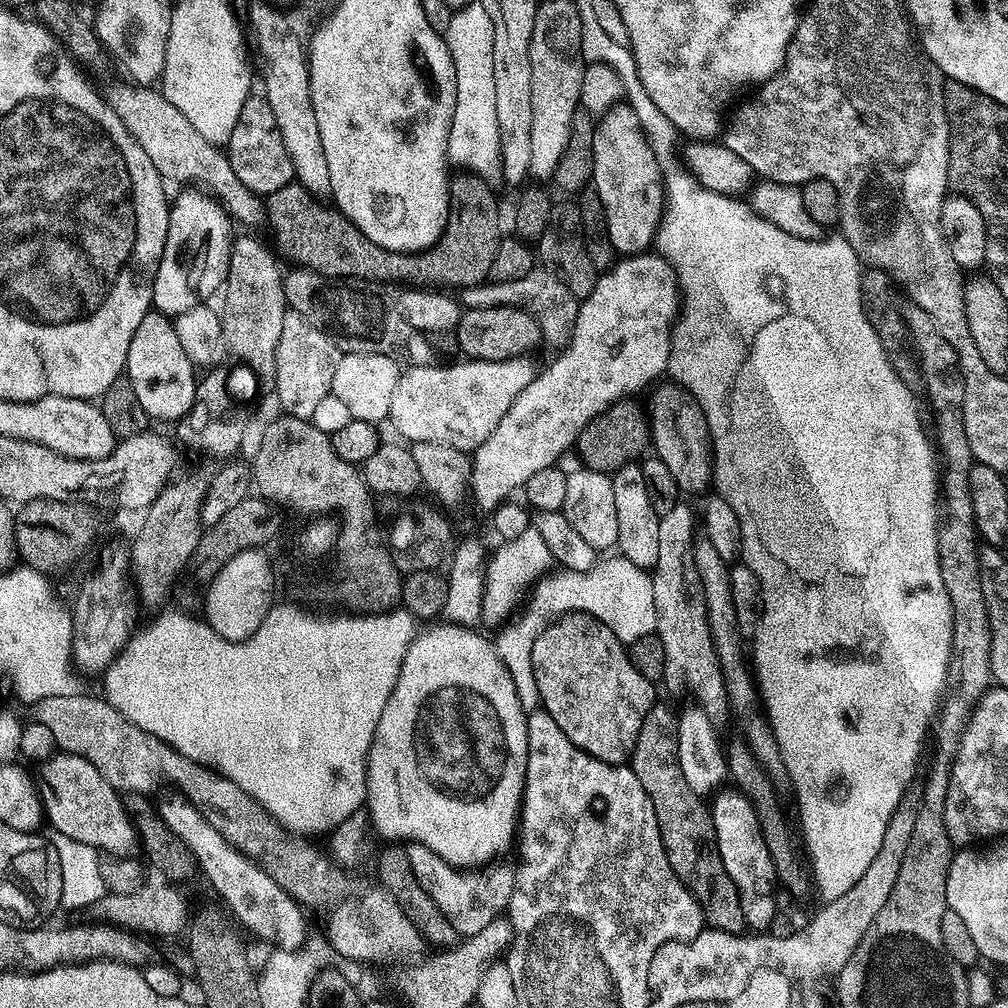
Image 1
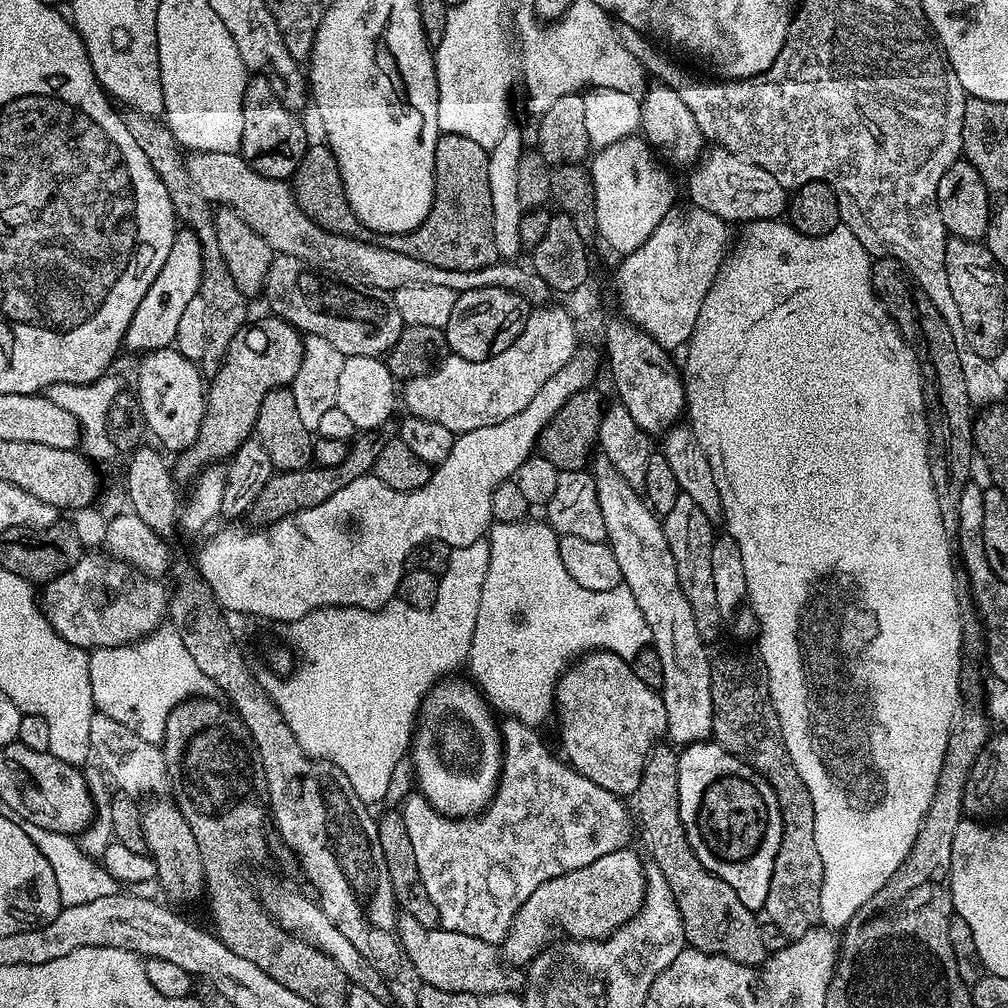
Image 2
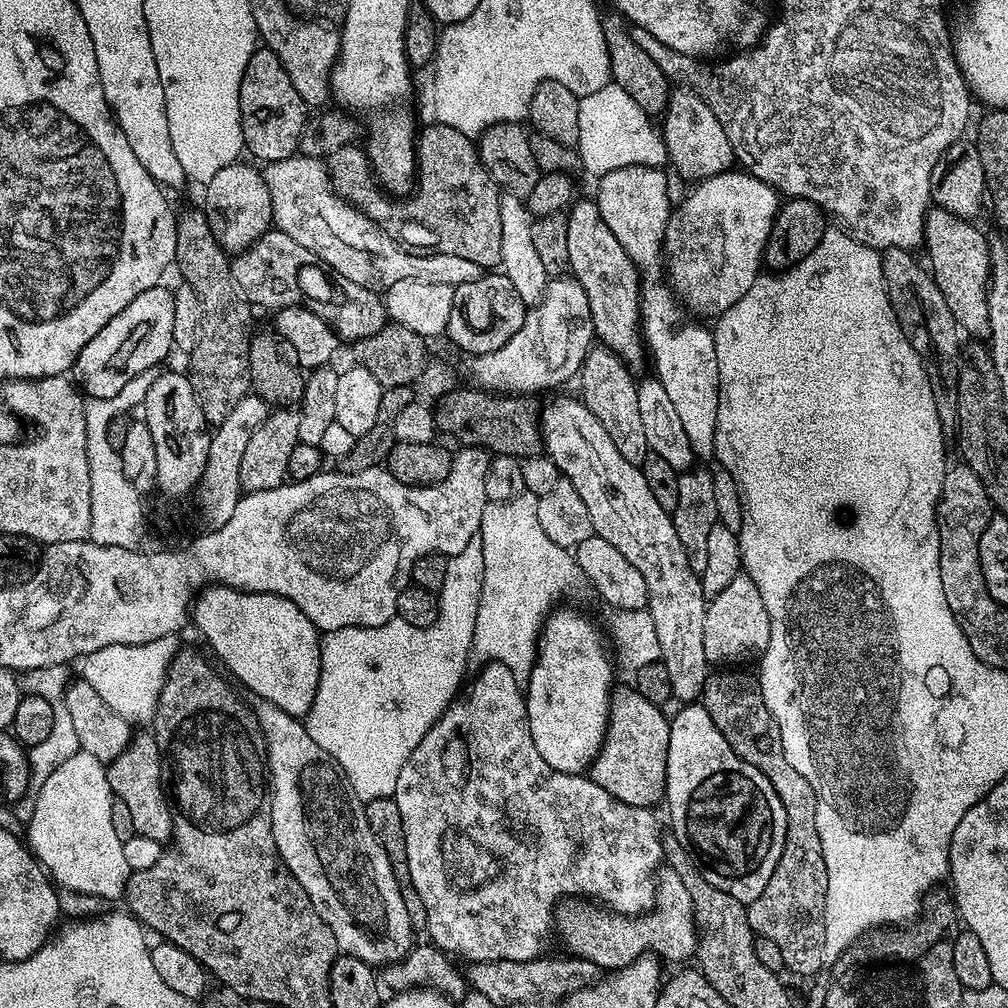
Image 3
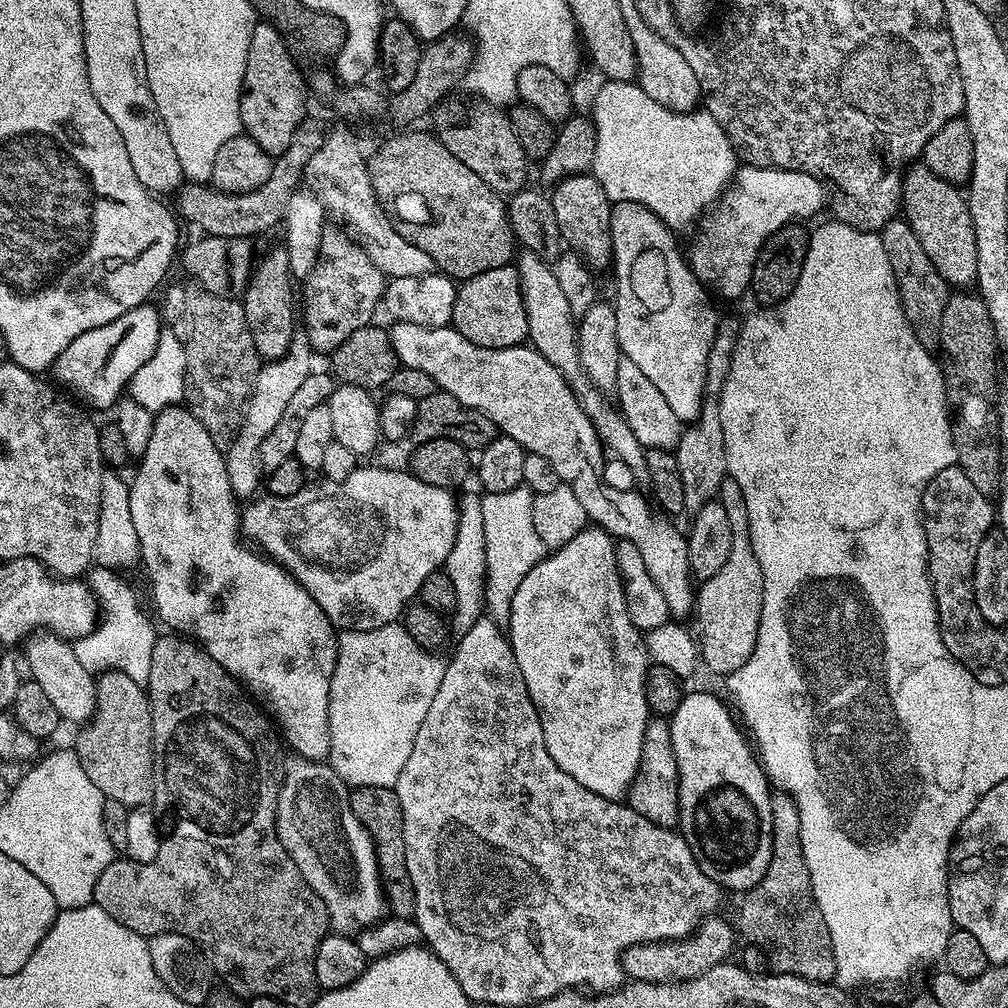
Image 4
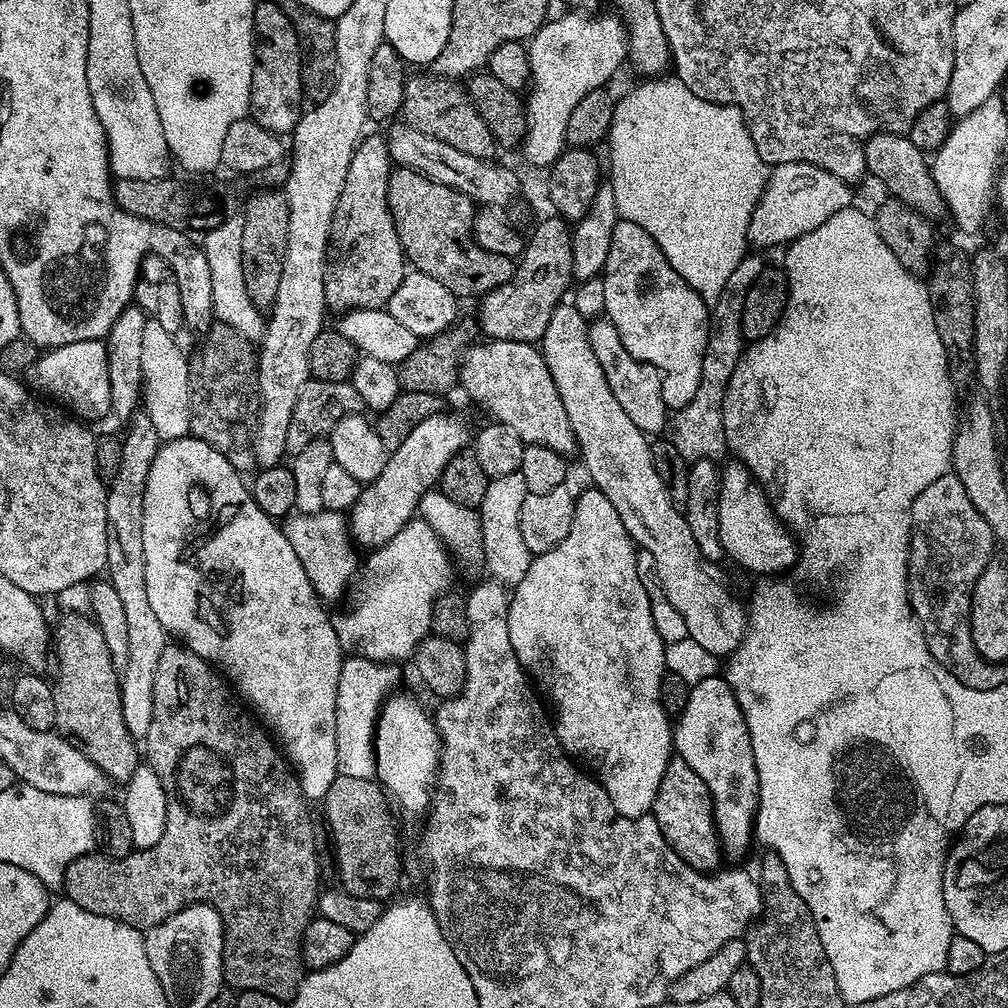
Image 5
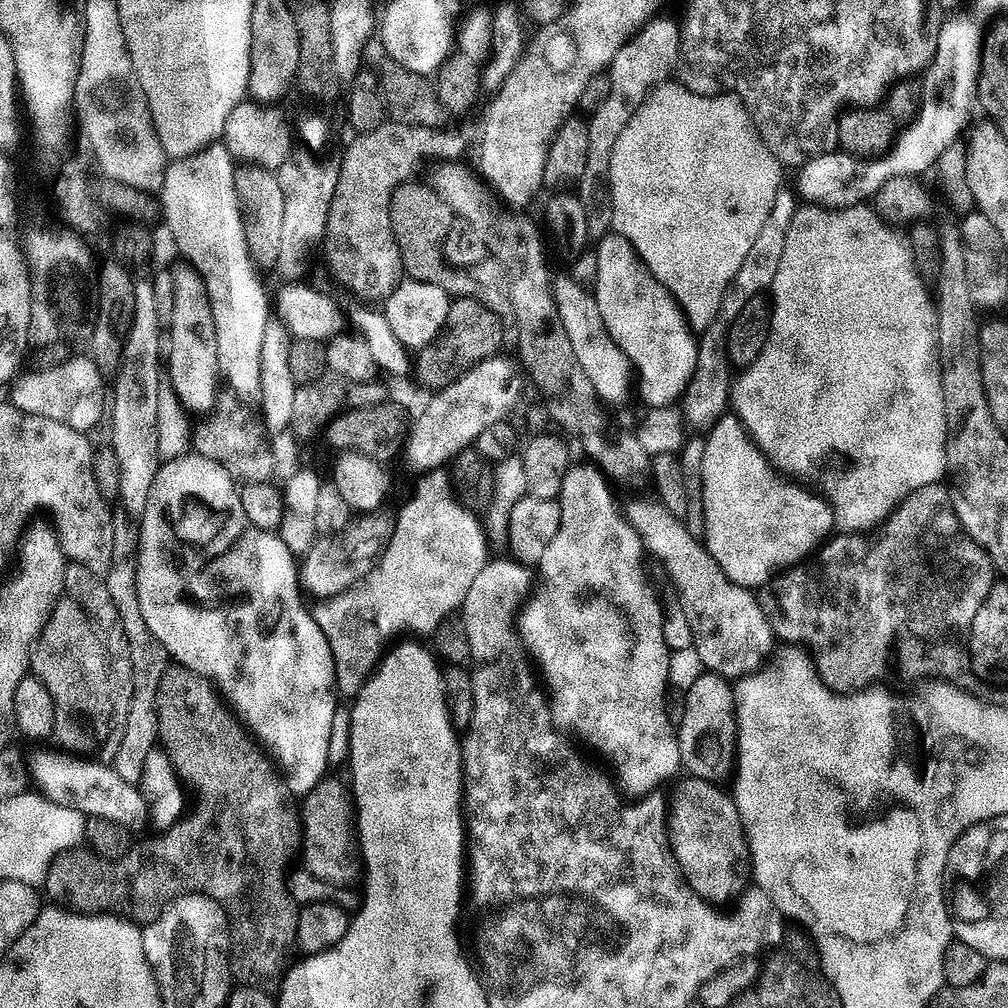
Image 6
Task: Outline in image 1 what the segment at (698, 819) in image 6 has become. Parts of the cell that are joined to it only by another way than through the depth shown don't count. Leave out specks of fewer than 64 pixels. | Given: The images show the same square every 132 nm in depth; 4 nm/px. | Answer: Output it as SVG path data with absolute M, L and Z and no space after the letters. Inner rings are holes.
M569 612L538 634L532 651L532 669L543 711L558 722L558 730L562 730L574 746L606 764L620 766L631 761L638 730L642 730L642 718L646 718L658 697L652 689L655 688L653 681L642 678L642 674L634 670L627 647L616 637L614 630L610 630L610 626L584 612Z

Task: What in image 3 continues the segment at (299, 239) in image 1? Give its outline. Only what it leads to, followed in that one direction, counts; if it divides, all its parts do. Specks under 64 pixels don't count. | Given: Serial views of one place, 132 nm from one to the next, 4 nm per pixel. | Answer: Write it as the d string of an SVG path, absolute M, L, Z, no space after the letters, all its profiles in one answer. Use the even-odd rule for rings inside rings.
M439 122L431 123L426 125L425 128L423 125L419 129L416 138L416 175L418 183L407 198L390 198L389 193L381 188L379 180L376 179L376 173L372 170L367 151L363 147L358 148L359 146L355 143L342 146L326 156L328 176L332 180L332 188L346 203L355 206L362 214L366 214L366 218L370 218L378 227L386 230L386 234L390 234L390 238L394 238L394 242L398 242L402 248L409 249L416 254L431 254L434 252L438 254L455 254L458 258L467 258L469 262L474 262L481 270L495 269L499 265L500 255L502 254L502 217L498 214L502 190L492 181L492 175L488 173L486 166L480 160L480 154L473 137L462 134L462 130L454 130L454 126L446 126Z

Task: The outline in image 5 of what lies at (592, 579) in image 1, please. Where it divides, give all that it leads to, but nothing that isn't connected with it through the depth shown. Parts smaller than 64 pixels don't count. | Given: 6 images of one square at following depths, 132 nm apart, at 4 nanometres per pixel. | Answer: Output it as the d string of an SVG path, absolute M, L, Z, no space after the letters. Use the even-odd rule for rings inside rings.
M519 471L505 476L494 476L488 481L486 498L482 498L478 509L484 547L483 567L488 568L487 575L491 579L505 586L515 586L522 582L526 570L532 564L534 553L528 549L522 538L522 526L518 526L520 507L528 493L526 478L522 478Z

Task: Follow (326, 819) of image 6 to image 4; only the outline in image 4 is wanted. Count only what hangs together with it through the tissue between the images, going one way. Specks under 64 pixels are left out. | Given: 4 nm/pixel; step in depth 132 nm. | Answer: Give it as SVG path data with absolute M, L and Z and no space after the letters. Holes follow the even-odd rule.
M366 786L351 793L352 809L365 830L372 835L376 848L376 861L380 867L380 883L384 886L386 908L397 920L411 920L416 915L416 891L406 870L406 842L402 826L402 806L395 788Z

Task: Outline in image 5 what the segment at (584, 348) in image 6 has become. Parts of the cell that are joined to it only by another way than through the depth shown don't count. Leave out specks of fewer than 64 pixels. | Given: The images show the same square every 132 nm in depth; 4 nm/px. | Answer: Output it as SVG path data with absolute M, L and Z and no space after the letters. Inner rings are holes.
M596 318L588 325L590 334L590 346L594 349L594 355L598 358L598 366L602 366L602 371L606 374L606 382L610 382L610 391L614 393L614 398L618 398L622 410L642 430L645 434L660 434L669 427L670 409L668 403L662 398L662 382L660 381L660 371L648 364L645 360L634 358L626 346L622 346L622 338L618 330L607 318Z

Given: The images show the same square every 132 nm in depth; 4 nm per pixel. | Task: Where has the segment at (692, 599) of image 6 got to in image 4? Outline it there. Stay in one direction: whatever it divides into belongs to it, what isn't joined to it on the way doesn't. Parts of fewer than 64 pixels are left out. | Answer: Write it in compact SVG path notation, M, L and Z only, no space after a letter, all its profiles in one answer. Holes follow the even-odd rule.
M527 250L521 251L515 257L514 267L520 275L520 293L526 306L526 322L528 323L528 340L531 347L550 362L568 379L568 385L580 399L584 413L596 428L600 439L607 451L612 452L628 468L644 468L644 453L646 449L634 438L634 430L626 422L619 407L605 393L592 384L592 379L584 372L576 341L577 317L570 310L570 302L566 302L566 294L556 277L555 267L545 257ZM609 400L609 401L608 401Z

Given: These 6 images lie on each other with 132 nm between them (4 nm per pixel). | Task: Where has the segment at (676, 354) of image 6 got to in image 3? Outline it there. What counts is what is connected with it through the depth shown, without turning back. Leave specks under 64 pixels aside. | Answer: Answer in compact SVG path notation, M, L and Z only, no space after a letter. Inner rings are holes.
M626 166L599 177L597 184L600 185L594 193L596 205L606 226L610 226L614 238L622 242L622 250L630 254L636 267L644 274L661 267L664 231L674 207L673 201L668 201L668 180L662 173L660 168ZM645 279L640 286L640 330L644 338L644 347L650 357L650 364L656 367L655 379L662 382L670 402L676 407L678 419L690 441L692 453L701 461L712 460L714 446L714 430L718 426L718 398L720 397L720 375L718 374L718 350L714 350L713 329L703 328L700 324L680 324L677 312L678 297L663 279Z

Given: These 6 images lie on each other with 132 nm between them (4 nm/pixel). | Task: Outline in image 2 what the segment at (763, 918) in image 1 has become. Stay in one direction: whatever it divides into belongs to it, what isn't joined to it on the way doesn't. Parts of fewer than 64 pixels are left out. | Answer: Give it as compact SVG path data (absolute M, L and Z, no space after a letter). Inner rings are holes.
M689 744L678 755L678 810L698 862L722 878L746 910L759 913L770 890L778 842L782 842L782 814L772 787L720 744Z

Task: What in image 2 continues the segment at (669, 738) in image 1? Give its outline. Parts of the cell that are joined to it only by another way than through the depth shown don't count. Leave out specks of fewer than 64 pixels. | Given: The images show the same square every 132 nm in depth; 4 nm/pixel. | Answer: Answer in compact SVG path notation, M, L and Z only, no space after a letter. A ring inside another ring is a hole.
M671 743L657 744L648 755L642 782L638 786L638 790L632 793L630 804L634 809L634 818L639 829L641 826L644 830L644 838L648 842L648 850L652 854L651 861L662 870L666 882L670 882L670 890L674 894L674 900L678 902L678 910L682 914L685 941L699 952L705 952L711 956L725 956L739 964L763 965L766 953L762 946L761 921L758 919L757 913L746 910L746 906L742 906L738 894L734 894L734 890L730 890L730 886L726 886L726 882L722 882L722 878L708 872L706 866L702 866L702 862L698 862L690 842L686 838L686 830L682 826L682 818L678 810L678 752Z

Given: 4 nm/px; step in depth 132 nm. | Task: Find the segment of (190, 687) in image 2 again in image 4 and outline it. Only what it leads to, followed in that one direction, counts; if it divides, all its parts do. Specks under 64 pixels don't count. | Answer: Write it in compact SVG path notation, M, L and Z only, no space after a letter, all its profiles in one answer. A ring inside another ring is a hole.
M96 566L88 574L86 583L96 595L103 616L93 632L71 641L74 654L78 654L78 662L82 662L82 666L86 666L90 673L121 672L126 674L126 678L134 678L136 684L147 685L157 629L152 629L151 622L140 613L131 586L120 577L123 575L119 571Z

